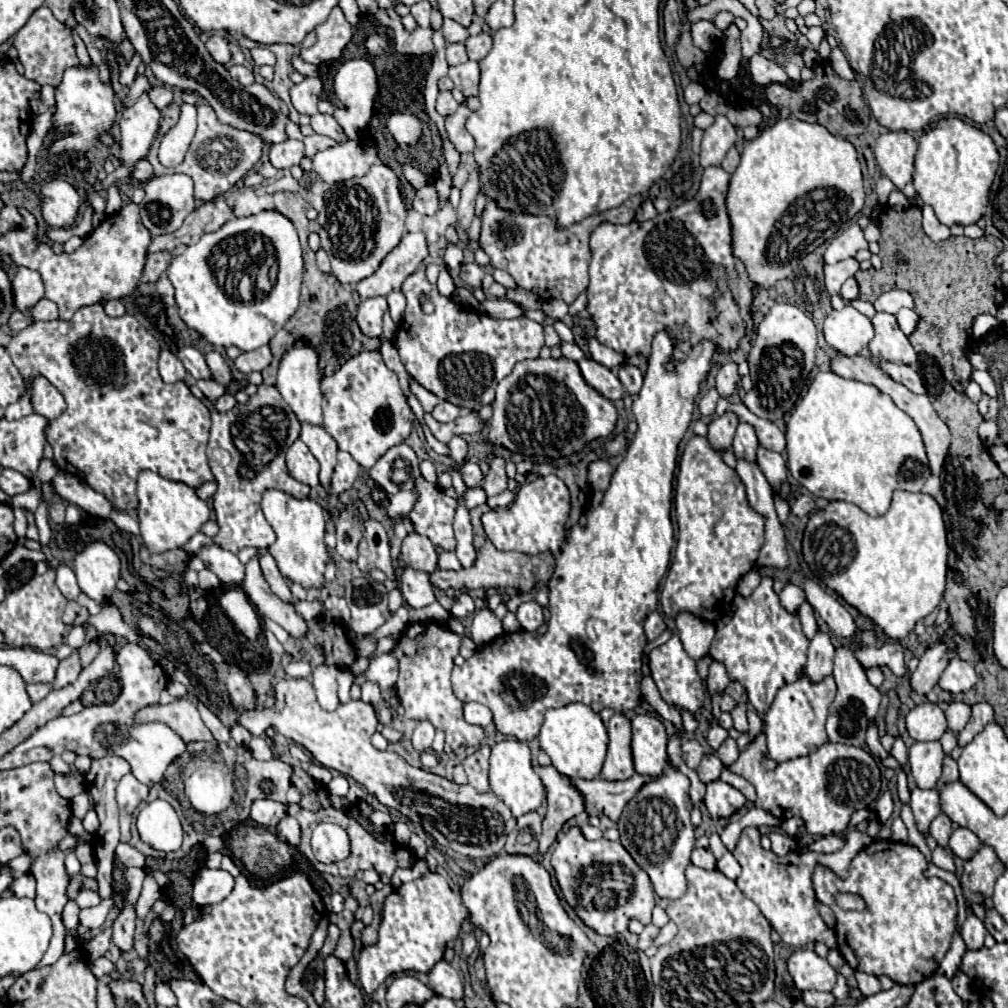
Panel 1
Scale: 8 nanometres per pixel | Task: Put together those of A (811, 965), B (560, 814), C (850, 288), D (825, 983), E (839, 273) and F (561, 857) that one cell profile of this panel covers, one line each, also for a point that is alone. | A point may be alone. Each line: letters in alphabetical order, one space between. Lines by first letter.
A D
B
C
E
F

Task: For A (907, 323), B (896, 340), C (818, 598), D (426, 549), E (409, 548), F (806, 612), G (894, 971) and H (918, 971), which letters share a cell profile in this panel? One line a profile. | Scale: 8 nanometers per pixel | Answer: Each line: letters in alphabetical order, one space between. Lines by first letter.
A
B
C
D E
F
G H

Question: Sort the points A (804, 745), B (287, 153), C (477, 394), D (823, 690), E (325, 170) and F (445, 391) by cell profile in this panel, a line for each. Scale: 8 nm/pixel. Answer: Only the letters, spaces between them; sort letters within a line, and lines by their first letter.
A D
B
C F
E

